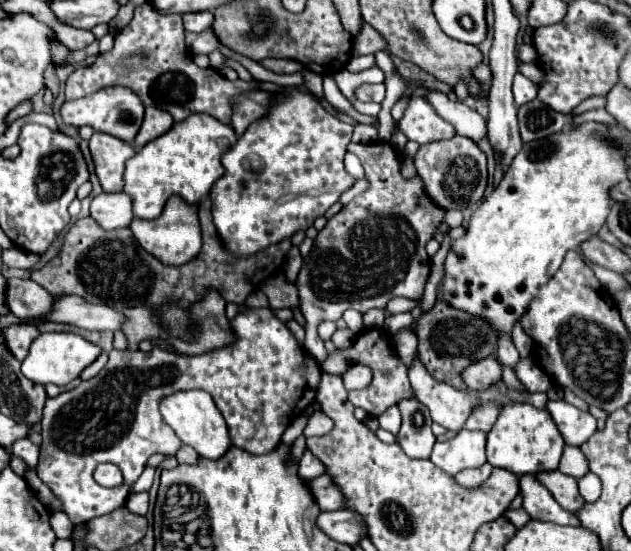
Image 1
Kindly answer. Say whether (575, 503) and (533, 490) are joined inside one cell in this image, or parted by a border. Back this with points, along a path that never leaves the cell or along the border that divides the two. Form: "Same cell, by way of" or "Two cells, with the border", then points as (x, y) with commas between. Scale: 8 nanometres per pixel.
Two cells, with the border (536, 475), (536, 480), (541, 482), (545, 489), (548, 489), (554, 500), (564, 510), (576, 513)

